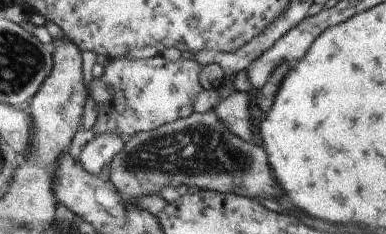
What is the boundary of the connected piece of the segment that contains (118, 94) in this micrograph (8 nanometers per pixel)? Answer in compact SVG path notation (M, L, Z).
M162 55L152 59L108 59L104 63L104 75L92 81L92 99L98 109L98 123L94 125L94 135L120 135L122 139L130 139L140 133L156 131L158 127L176 123L178 119L188 119L196 113L198 97L204 93L204 87L200 83L200 75L204 71L204 65L200 65L196 59L178 59L176 63L166 61Z

